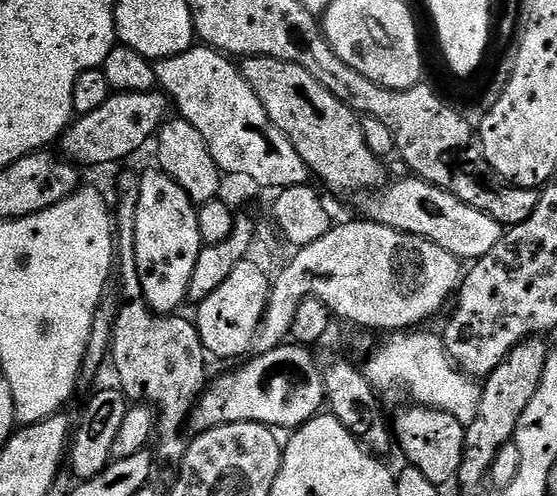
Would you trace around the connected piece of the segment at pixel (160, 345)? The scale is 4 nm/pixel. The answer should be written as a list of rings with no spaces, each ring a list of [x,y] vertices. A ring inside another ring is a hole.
[[[123,172],[119,176],[119,205],[113,208],[113,231],[117,241],[117,272],[123,277],[119,280],[119,288],[123,291],[123,300],[118,305],[115,315],[115,330],[111,335],[110,363],[115,363],[115,376],[118,387],[128,401],[138,402],[143,406],[155,409],[157,417],[157,440],[160,440],[160,461],[180,465],[187,455],[188,441],[183,440],[183,428],[188,427],[191,412],[195,403],[202,396],[209,383],[207,376],[207,360],[209,354],[201,342],[201,334],[197,330],[194,319],[183,317],[183,314],[156,314],[147,305],[145,294],[141,290],[141,278],[137,271],[137,254],[135,253],[135,231],[137,230],[137,202],[139,201],[140,173]]]

